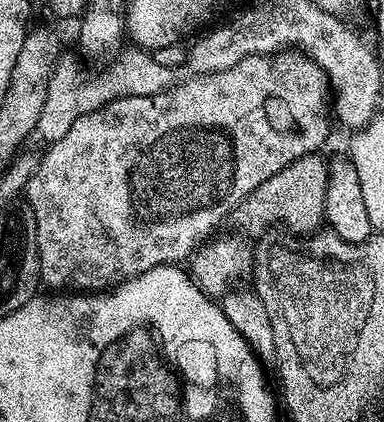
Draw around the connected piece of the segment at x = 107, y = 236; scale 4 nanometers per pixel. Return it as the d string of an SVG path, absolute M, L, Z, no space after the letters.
M290 48L282 50L272 56L264 54L256 54L255 56L247 56L243 60L239 60L239 64L235 64L230 70L219 70L211 72L210 74L195 74L186 77L186 82L174 84L168 90L152 94L151 96L127 96L126 98L115 98L106 103L105 106L99 107L95 112L87 112L87 116L79 116L79 120L75 120L75 124L71 124L71 128L67 128L67 136L63 136L63 140L55 140L48 143L49 150L44 155L40 155L35 172L31 176L25 189L23 191L24 201L27 203L30 210L33 212L33 219L35 220L35 236L37 237L37 255L39 256L39 264L41 265L41 282L44 283L50 291L53 292L104 292L118 286L120 282L131 280L135 276L139 276L143 272L147 272L156 266L172 266L174 264L181 264L198 249L199 243L223 218L228 219L236 210L237 206L243 201L251 192L255 192L255 188L259 188L259 184L263 184L263 180L271 180L271 176L275 176L275 172L279 172L283 168L287 168L295 160L299 160L299 156L307 156L308 154L318 153L322 148L321 145L325 142L325 137L329 134L329 118L327 113L327 75L322 72L316 64L311 61L305 54L298 52L296 49Z

